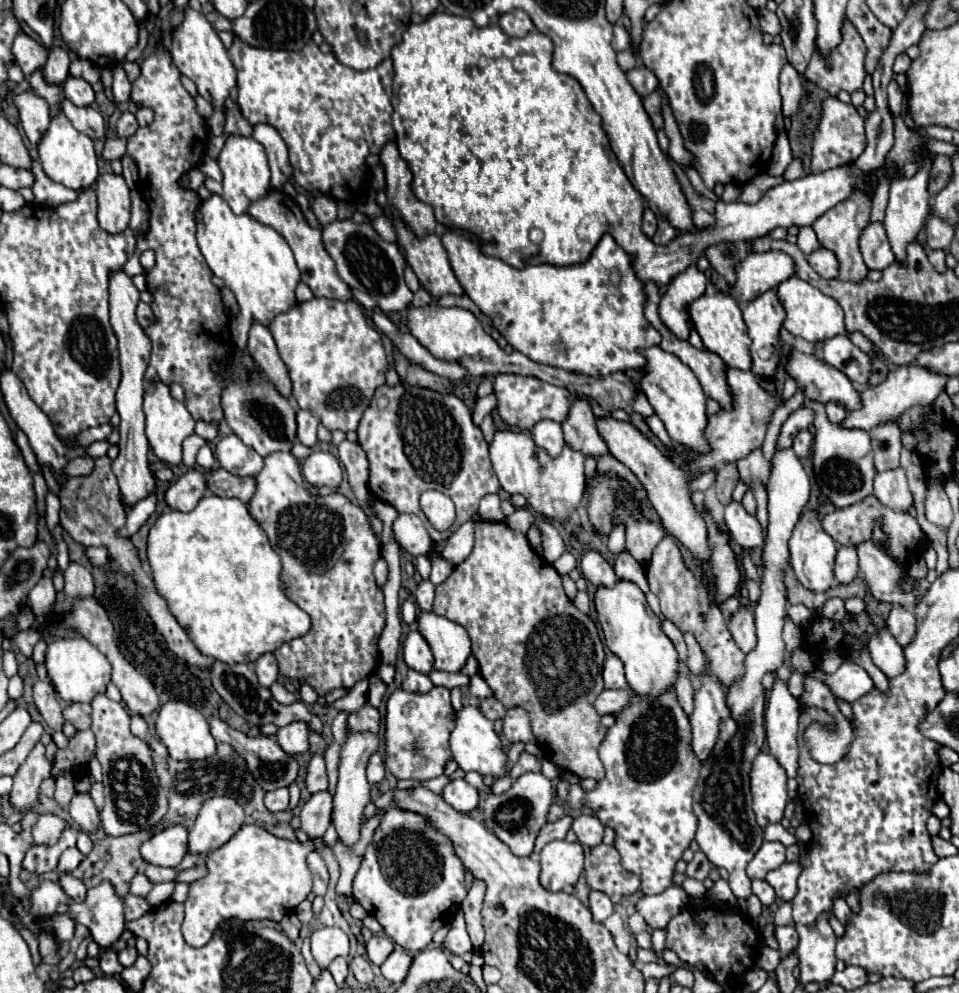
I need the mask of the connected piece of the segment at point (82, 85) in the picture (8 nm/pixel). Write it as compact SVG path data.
M68 77L62 83L64 89L64 97L70 99L74 105L92 105L94 103L94 91L92 85L80 77Z

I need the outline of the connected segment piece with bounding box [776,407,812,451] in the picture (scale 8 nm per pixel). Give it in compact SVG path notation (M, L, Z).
M800 407L798 411L794 411L782 425L780 429L780 435L778 435L778 441L776 441L776 451L782 451L782 449L790 449L792 447L792 439L798 431L802 429L808 429L812 425L812 411L806 409L806 407Z

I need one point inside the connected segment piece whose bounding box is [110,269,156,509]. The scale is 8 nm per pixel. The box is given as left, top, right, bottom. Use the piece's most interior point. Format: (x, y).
(131, 469)

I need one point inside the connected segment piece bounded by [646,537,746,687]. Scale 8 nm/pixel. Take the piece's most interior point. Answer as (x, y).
(683, 600)

